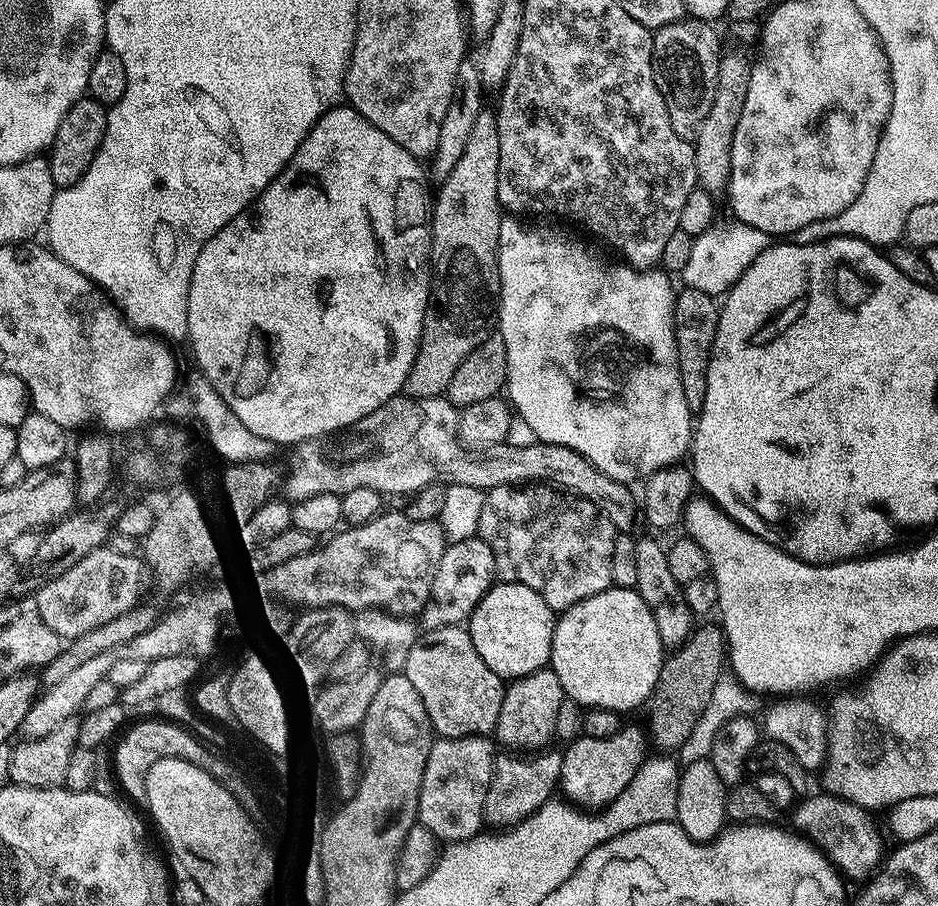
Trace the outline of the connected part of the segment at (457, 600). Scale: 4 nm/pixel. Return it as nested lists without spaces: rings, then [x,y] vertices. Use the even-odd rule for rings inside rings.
[[[473,538],[449,543],[434,574],[432,597],[422,613],[425,624],[423,627],[431,630],[463,625],[478,606],[478,602],[491,590],[496,579],[494,553],[485,540]]]

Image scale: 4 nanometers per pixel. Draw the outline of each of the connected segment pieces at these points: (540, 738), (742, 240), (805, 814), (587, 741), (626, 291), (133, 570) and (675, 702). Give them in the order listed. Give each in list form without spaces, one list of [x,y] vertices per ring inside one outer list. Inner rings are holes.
[[[545,666],[537,670],[537,672],[531,672],[528,676],[515,677],[504,689],[502,710],[498,714],[498,722],[494,733],[495,739],[501,745],[504,743],[508,747],[505,749],[508,750],[520,750],[516,748],[532,748],[528,750],[547,749],[551,745],[548,743],[551,742],[552,736],[555,737],[557,735],[556,723],[562,715],[562,709],[565,704],[566,697],[562,690],[562,682],[558,682],[558,674],[554,674],[551,667]]]
[[[732,222],[725,232],[719,226],[710,227],[692,241],[690,259],[686,261],[682,273],[683,287],[702,290],[714,298],[723,297],[738,282],[738,278],[742,278],[750,262],[754,262],[762,250],[771,248],[773,243],[773,237],[749,224]]]
[[[809,794],[799,801],[800,805],[792,812],[795,831],[805,835],[821,852],[836,865],[845,877],[864,882],[877,871],[876,860],[876,824],[872,821],[873,813],[866,808],[859,808],[854,802],[843,800],[840,796],[831,794]]]
[[[624,726],[610,738],[581,735],[571,741],[567,745],[568,749],[563,749],[562,752],[559,787],[562,792],[564,788],[563,795],[573,805],[584,810],[600,810],[612,804],[614,798],[618,798],[618,794],[622,794],[622,790],[630,786],[630,778],[634,778],[634,774],[649,755],[650,744],[646,739],[645,729],[640,728]]]
[[[504,218],[500,221],[500,237],[498,238],[498,246],[500,251],[496,253],[496,265],[500,268],[500,299],[498,301],[498,331],[502,334],[502,338],[506,342],[506,362],[508,363],[508,379],[506,381],[506,396],[510,401],[511,407],[514,409],[515,415],[524,419],[524,424],[533,432],[535,439],[542,444],[558,444],[560,446],[570,446],[572,450],[578,450],[580,454],[587,457],[588,460],[594,462],[596,466],[604,472],[610,474],[615,480],[625,482],[639,481],[641,478],[647,478],[660,468],[668,468],[669,465],[683,461],[689,455],[692,446],[692,433],[694,431],[694,413],[686,406],[686,398],[682,394],[682,382],[678,374],[678,354],[676,353],[676,327],[672,321],[674,314],[674,306],[676,298],[674,295],[674,287],[670,281],[669,273],[663,270],[641,270],[633,267],[627,262],[619,262],[620,264],[611,264],[608,260],[596,256],[596,252],[588,244],[580,244],[580,240],[576,236],[568,236],[568,232],[564,228],[555,228],[552,224],[523,224],[520,218]]]
[[[107,546],[95,548],[34,593],[38,614],[54,634],[65,642],[72,641],[135,607],[133,599],[140,584],[140,568],[142,572],[141,561],[136,556],[114,554]]]
[[[697,627],[692,635],[665,659],[658,674],[652,698],[646,705],[646,728],[650,733],[651,747],[661,753],[679,753],[680,747],[697,725],[698,718],[713,693],[714,684],[721,678],[720,666],[726,662],[726,637],[723,627],[715,627]]]

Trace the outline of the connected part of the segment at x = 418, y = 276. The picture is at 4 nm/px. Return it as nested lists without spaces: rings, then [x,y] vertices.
[[[337,106],[331,108],[326,114],[322,114],[322,118],[318,118],[318,122],[313,126],[306,138],[298,146],[298,150],[290,158],[288,165],[273,178],[270,186],[264,188],[264,193],[255,201],[253,207],[240,212],[230,221],[222,230],[218,230],[218,234],[214,234],[214,238],[210,238],[210,242],[206,242],[206,246],[202,246],[202,250],[196,259],[194,266],[194,274],[190,278],[190,290],[188,291],[188,335],[187,343],[192,343],[192,356],[196,359],[196,364],[200,367],[200,372],[205,381],[212,385],[219,396],[226,402],[226,406],[230,406],[230,410],[234,410],[234,414],[238,414],[238,420],[250,430],[254,430],[256,434],[262,434],[264,438],[270,438],[278,446],[295,446],[301,444],[303,440],[310,438],[318,438],[325,436],[331,432],[336,432],[339,428],[350,426],[354,422],[358,422],[358,418],[366,418],[366,414],[370,414],[374,410],[378,410],[378,406],[382,406],[386,401],[393,400],[394,397],[401,395],[406,378],[410,374],[410,366],[414,366],[414,358],[420,353],[420,335],[424,329],[424,315],[428,309],[428,294],[430,291],[430,245],[432,242],[432,234],[430,231],[430,192],[428,196],[429,177],[426,175],[425,169],[420,169],[421,161],[417,157],[405,150],[402,146],[398,146],[398,142],[394,142],[394,138],[390,138],[386,134],[382,134],[382,130],[378,130],[378,126],[374,126],[366,118],[362,118],[362,114],[358,114],[350,106]]]

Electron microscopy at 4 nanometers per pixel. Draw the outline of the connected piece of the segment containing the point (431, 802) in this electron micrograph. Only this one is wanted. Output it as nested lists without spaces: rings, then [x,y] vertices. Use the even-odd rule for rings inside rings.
[[[459,736],[453,740],[440,738],[433,743],[420,787],[418,820],[423,827],[429,828],[441,841],[455,842],[481,835],[482,829],[485,827],[486,794],[490,790],[490,782],[496,773],[498,748],[495,747],[497,748],[497,745],[488,736]]]

